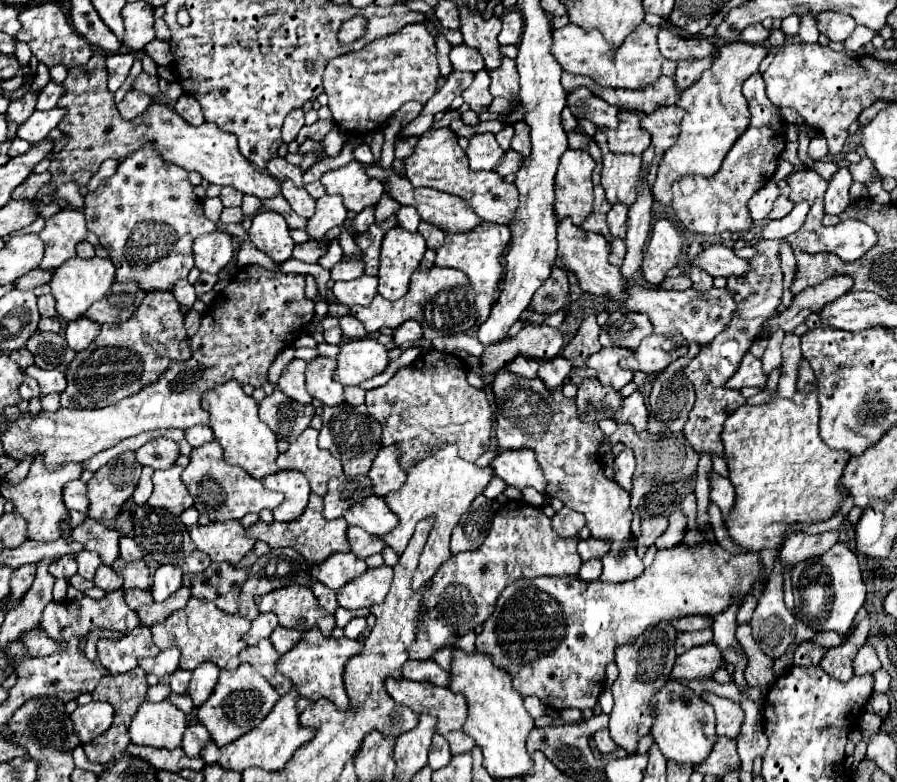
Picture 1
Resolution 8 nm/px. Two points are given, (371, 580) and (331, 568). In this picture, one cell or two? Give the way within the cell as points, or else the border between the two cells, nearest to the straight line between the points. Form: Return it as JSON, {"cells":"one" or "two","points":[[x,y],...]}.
{"cells":"two","points":[[336,593],[341,588],[343,588],[345,584],[351,582],[351,580],[354,580],[355,578],[362,576],[368,570],[368,568]]}

